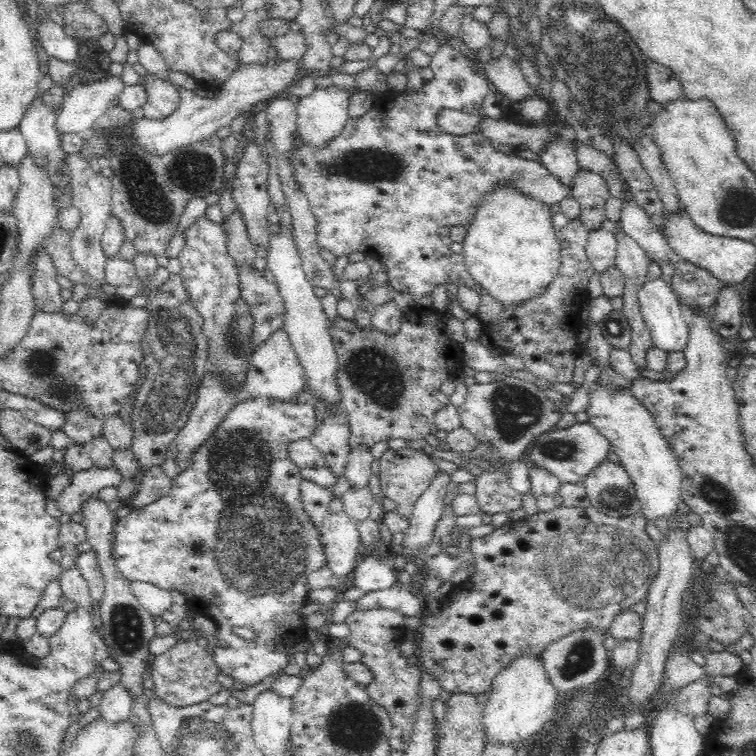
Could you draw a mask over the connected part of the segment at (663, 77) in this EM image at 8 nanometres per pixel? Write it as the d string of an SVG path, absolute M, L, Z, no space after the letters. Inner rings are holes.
M646 58L645 75L648 79L651 100L664 104L678 100L684 95L676 75L656 61Z

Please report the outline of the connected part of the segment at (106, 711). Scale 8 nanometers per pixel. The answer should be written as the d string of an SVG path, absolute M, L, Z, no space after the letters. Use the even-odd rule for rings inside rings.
M118 682L104 692L99 706L100 715L108 723L120 722L131 716L132 706L134 706L132 693Z

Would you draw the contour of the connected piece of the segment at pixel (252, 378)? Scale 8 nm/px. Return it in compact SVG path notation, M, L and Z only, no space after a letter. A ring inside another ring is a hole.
M278 328L258 346L249 358L249 368L244 384L245 395L252 396L254 399L277 399L277 402L287 403L303 390L304 369L287 332L283 328Z

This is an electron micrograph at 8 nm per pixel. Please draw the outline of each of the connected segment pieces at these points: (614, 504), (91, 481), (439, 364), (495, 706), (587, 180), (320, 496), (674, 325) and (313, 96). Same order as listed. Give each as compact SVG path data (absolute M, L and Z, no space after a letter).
M604 459L582 480L587 497L594 508L613 517L629 517L641 513L635 495L635 484L625 468Z
M113 464L108 468L94 467L75 471L69 485L57 498L57 506L62 513L72 515L80 511L86 498L107 486L117 489L123 480L121 472Z
M414 307L403 312L399 332L395 335L386 335L373 326L368 330L362 329L354 319L346 320L338 314L328 322L328 332L332 335L332 346L336 351L336 384L342 384L338 386L338 389L342 389L340 402L334 402L330 411L344 415L349 427L350 450L358 447L371 449L374 444L388 442L392 438L403 438L407 441L423 439L431 434L436 411L449 404L448 396L440 391L440 386L442 382L452 381L452 378L462 373L462 349L456 366L458 344L454 344L445 329L422 328L416 320L410 318L416 316L415 310Z
M522 654L521 657L514 658L508 668L504 668L496 676L483 709L485 743L517 748L536 735L554 717L559 693L547 678L539 654Z
M580 168L579 172L573 180L571 194L574 196L576 202L580 206L581 224L590 232L592 230L600 229L600 223L605 220L605 207L606 200L609 198L609 189L606 182L596 174L588 170Z
M302 482L300 485L300 500L303 501L304 512L315 525L316 532L319 533L320 542L322 542L321 525L323 524L328 504L333 498L333 493L316 485L312 482Z
M661 277L654 280L654 282L646 279L642 290L638 292L638 299L640 299L639 303L643 319L646 321L647 329L650 331L653 345L665 350L667 353L683 352L689 339L689 325L673 289L668 287Z
M336 85L316 88L296 104L296 128L302 141L322 147L338 135L349 119L346 89Z

